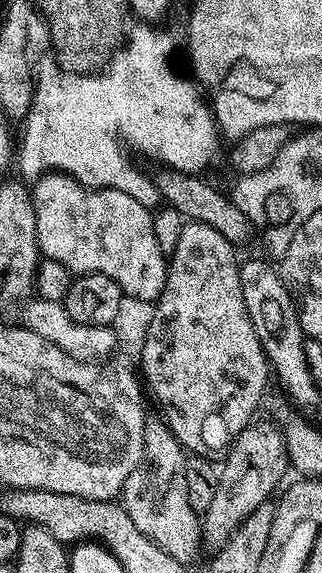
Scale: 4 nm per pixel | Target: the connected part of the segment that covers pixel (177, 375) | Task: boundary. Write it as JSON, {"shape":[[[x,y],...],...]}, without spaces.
{"shape":[[[186,221],[179,232],[179,240],[175,244],[173,253],[168,255],[169,279],[165,282],[163,292],[158,296],[155,305],[152,307],[153,315],[149,318],[149,327],[145,330],[145,343],[141,346],[141,370],[140,377],[143,379],[144,389],[148,397],[157,401],[160,417],[169,426],[169,431],[177,437],[179,444],[185,447],[186,451],[197,456],[214,456],[228,451],[233,441],[243,432],[243,428],[254,421],[257,405],[265,394],[265,385],[271,382],[271,367],[265,358],[261,347],[259,336],[255,336],[255,324],[251,324],[251,316],[247,316],[247,304],[243,304],[243,288],[239,288],[239,257],[238,251],[233,243],[227,240],[227,236],[215,232],[211,224],[202,222]]]}

